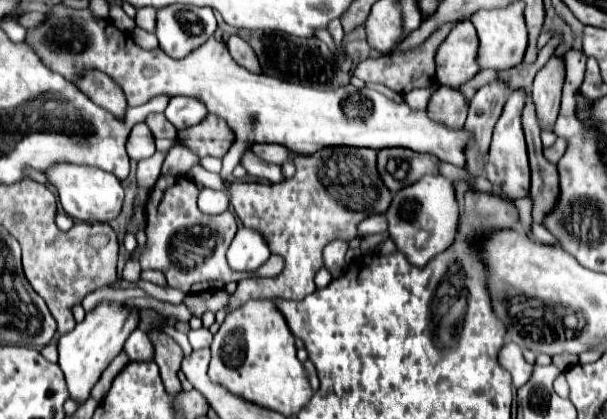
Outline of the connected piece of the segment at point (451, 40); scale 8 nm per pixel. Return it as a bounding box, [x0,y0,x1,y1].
[435,20,479,88]

